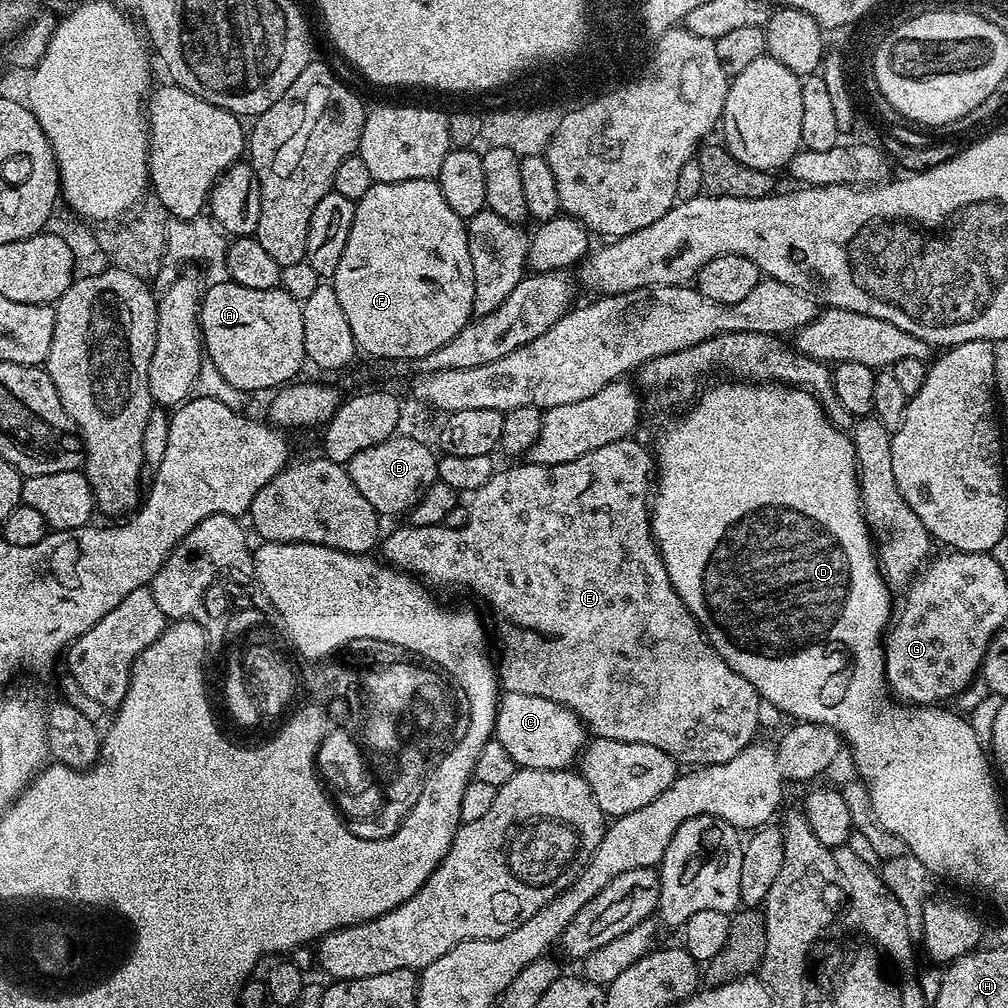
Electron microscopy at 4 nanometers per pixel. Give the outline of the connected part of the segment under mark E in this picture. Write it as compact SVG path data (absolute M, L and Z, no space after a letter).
M629 438L629 439L626 439L626 440L619 440L619 441L618 441L618 442L610 442L610 446L598 446L598 450L590 450L590 454L582 454L582 458L574 458L574 462L562 462L562 463L561 463L561 464L533 464L533 463L531 463L531 462L525 462L525 464L518 464L518 463L522 463L522 462L516 462L516 463L513 463L513 464L516 464L516 465L514 465L514 466L513 466L513 468L504 468L504 469L502 469L502 470L501 470L501 472L500 472L500 469L499 469L499 470L496 470L496 471L493 471L493 473L492 473L492 477L491 477L491 478L490 478L490 482L486 482L486 486L482 486L482 487L481 487L481 488L480 488L480 489L478 489L478 490L477 490L477 492L475 492L475 493L474 493L474 495L473 495L473 496L472 496L472 497L471 497L471 500L470 500L470 511L469 511L469 514L468 514L468 521L467 521L467 522L466 522L466 526L462 526L462 527L461 527L461 528L451 528L451 527L450 527L450 525L448 525L448 524L445 524L445 523L442 523L442 524L435 524L435 525L434 525L434 526L414 526L414 525L413 525L413 524L409 524L409 523L405 523L405 524L404 524L404 525L403 525L403 527L404 527L404 528L396 528L396 529L394 529L394 530L393 530L393 532L392 532L392 533L390 533L390 534L389 534L389 536L388 536L388 533L387 533L387 535L385 535L385 536L384 536L384 537L383 537L383 540L382 540L382 549L383 549L383 548L384 548L384 553L382 553L382 556L383 556L383 559L384 559L384 560L385 560L385 561L387 561L387 563L389 563L389 564L391 564L391 565L393 565L393 566L395 566L395 567L397 567L397 568L399 568L399 569L401 569L401 570L407 570L407 571L409 571L409 572L411 572L411 573L413 573L413 574L419 574L419 575L420 575L420 576L421 576L421 577L423 577L423 579L424 579L424 580L425 580L425 581L428 581L428 580L433 580L433 582L434 582L434 583L436 583L436 584L457 584L457 586L458 586L458 587L460 587L460 588L472 588L472 592L473 592L473 594L474 594L474 595L476 595L476 596L477 596L477 598L478 598L478 599L480 599L480 600L485 600L485 602L486 602L486 603L488 603L488 608L489 608L489 610L490 610L490 611L492 611L492 616L493 616L493 618L494 618L494 619L496 619L496 636L497 636L497 638L498 638L498 639L500 639L500 660L499 660L499 656L498 656L498 679L499 679L499 681L500 681L500 687L501 687L501 689L503 689L503 691L504 691L504 692L513 692L513 693L514 693L514 694L534 694L534 695L535 695L535 696L537 696L537 697L538 697L538 698L550 698L550 700L551 700L551 701L552 701L552 702L558 702L558 703L559 703L559 704L564 704L564 705L565 705L565 706L566 706L566 707L567 707L567 708L569 708L569 709L570 709L570 710L574 710L574 714L578 714L578 715L579 715L579 716L580 716L580 720L581 720L581 721L582 721L582 723L583 723L583 724L584 724L584 727L585 727L585 729L587 729L587 731L588 731L588 732L589 732L589 733L591 733L591 735L592 735L592 736L593 736L593 737L597 737L597 736L601 736L601 737L602 737L602 738L610 738L610 739L611 739L611 740L617 740L617 741L618 741L618 742L646 742L646 746L658 746L658 750L666 750L666 754L670 754L670 758L674 758L674 759L675 759L675 760L676 760L676 763L677 763L677 765L680 765L680 766L703 766L703 765L706 765L706 764L717 764L717 763L718 763L718 762L730 762L730 758L734 758L734 757L735 757L735 756L736 756L736 755L737 755L737 754L739 754L739 753L740 753L740 752L741 752L741 750L743 750L743 748L744 748L744 747L746 747L746 745L747 745L747 744L750 744L750 743L753 743L753 741L755 741L755 740L756 740L756 739L757 739L757 736L756 736L756 727L758 727L758 726L759 726L759 724L760 724L760 707L762 707L762 701L761 701L761 699L760 699L760 695L759 695L759 694L757 694L757 692L756 692L756 691L755 691L755 690L754 690L754 686L753 686L753 685L752 685L752 683L750 683L750 682L749 682L749 681L748 681L748 680L747 680L747 679L746 679L746 678L742 678L742 674L738 674L738 673L737 673L737 672L736 672L736 671L734 671L734 669L733 669L733 668L732 668L732 667L731 667L731 666L730 666L730 665L728 665L728 663L726 663L726 662L725 662L725 660L724 660L724 659L722 659L722 658L721 658L721 656L720 656L720 655L719 655L719 654L717 654L717 653L716 653L716 651L715 651L715 650L713 650L713 649L712 649L712 648L711 648L711 647L710 647L710 646L709 646L709 645L708 645L708 642L707 642L707 640L705 640L705 639L704 639L704 632L703 632L703 631L702 631L702 630L701 630L701 628L700 628L700 624L699 624L699 623L697 623L697 621L696 621L696 620L695 620L695 619L693 619L693 617L692 617L692 615L691 615L691 614L690 614L690 612L689 612L689 611L688 611L688 610L686 610L686 606L685 606L685 605L684 605L684 603L683 603L683 602L682 602L682 600L681 600L681 599L680 599L680 598L678 598L678 594L677 594L677 593L676 593L676 591L675 591L675 590L674 590L674 586L673 586L673 585L672 585L672 583L671 583L671 582L670 582L670 574L666 574L666 566L665 566L665 565L664 565L664 563L663 563L663 562L662 562L662 558L661 558L661 557L660 557L660 550L659 550L659 548L657 548L657 547L656 547L656 539L655 539L655 538L654 538L654 537L652 537L652 522L651 522L651 519L650 519L650 493L651 493L651 492L652 492L652 491L653 491L653 488L654 488L654 456L653 456L653 453L652 453L652 452L651 452L651 451L649 451L649 449L648 449L648 452L647 452L647 450L646 450L646 449L644 449L644 448L643 448L643 446L642 446L642 445L640 445L640 444L639 444L639 442L638 442L638 441L636 441L636 438Z

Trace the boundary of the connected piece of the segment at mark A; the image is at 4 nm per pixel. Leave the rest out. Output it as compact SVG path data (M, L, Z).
M230 278L221 284L209 283L200 298L200 334L206 355L214 360L222 377L232 386L251 394L267 393L293 383L299 377L296 375L300 367L306 364L302 342L302 304L290 298L290 294L281 287L250 290L250 286L235 284Z

